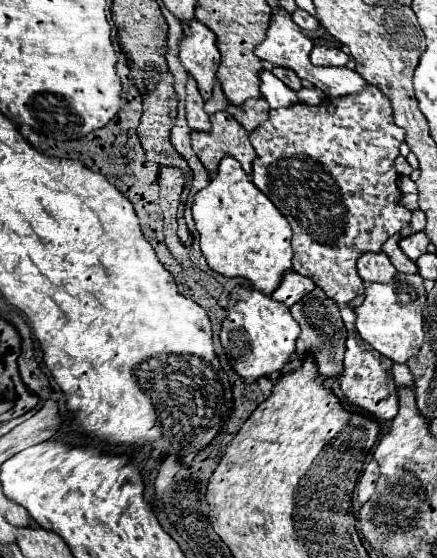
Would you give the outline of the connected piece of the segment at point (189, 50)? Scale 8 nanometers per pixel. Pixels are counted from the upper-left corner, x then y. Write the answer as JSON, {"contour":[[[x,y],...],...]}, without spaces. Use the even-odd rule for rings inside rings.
{"contour":[[[198,19],[182,23],[182,29],[184,29],[184,35],[178,43],[178,49],[180,49],[178,59],[184,65],[184,69],[198,81],[200,95],[208,99],[216,79],[216,67],[220,61],[216,37]]]}

